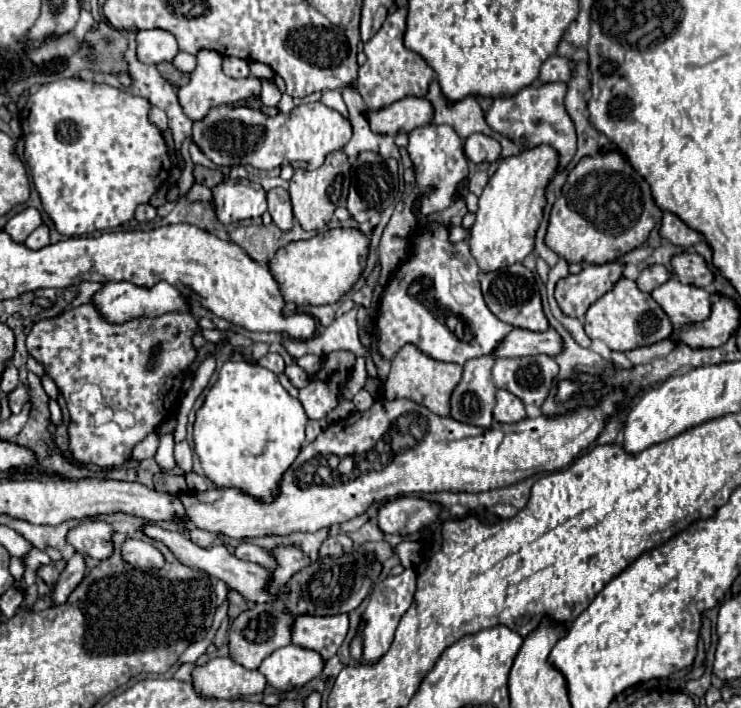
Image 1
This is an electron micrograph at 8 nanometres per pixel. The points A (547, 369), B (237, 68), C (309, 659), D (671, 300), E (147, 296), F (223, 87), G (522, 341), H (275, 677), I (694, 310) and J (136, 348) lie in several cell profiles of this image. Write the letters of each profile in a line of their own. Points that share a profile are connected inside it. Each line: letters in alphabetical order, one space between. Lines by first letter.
A
B
C H
D I
E
F
G
J

